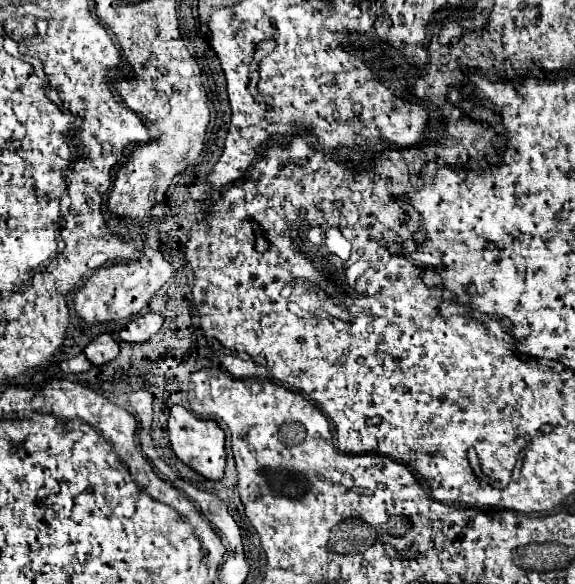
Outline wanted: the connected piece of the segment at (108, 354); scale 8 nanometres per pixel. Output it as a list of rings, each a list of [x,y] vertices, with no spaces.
[[[100,335],[98,339],[94,339],[86,349],[84,349],[86,357],[94,363],[94,365],[104,365],[108,361],[112,361],[114,357],[118,357],[120,347],[118,343],[110,337],[110,335]]]

